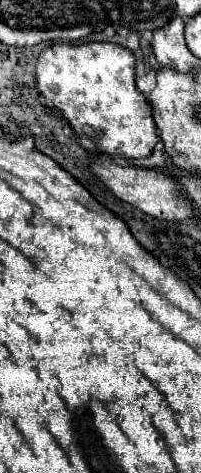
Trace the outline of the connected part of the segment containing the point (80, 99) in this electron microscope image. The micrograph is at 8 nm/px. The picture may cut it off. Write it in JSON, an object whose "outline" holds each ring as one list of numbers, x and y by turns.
{"outline":[[110,42,54,44,40,54,36,78,38,90,46,96,46,106,60,110,74,132,90,138,98,152,136,160,150,156,158,144,150,102,136,88,136,56,132,50]]}

